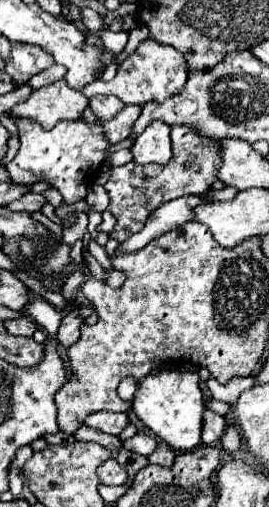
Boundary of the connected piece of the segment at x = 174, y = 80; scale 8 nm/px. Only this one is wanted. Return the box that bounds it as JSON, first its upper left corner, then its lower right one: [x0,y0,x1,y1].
[83,39,189,105]

